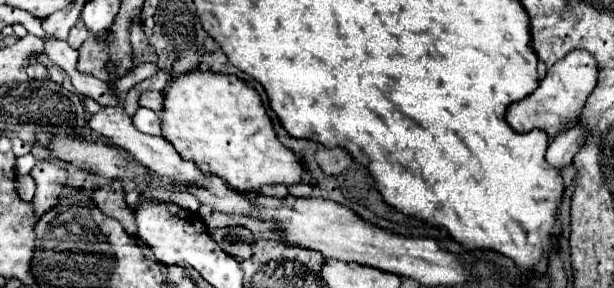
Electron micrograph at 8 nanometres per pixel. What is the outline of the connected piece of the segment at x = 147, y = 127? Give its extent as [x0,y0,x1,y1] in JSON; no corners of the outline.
[133,107,161,135]

